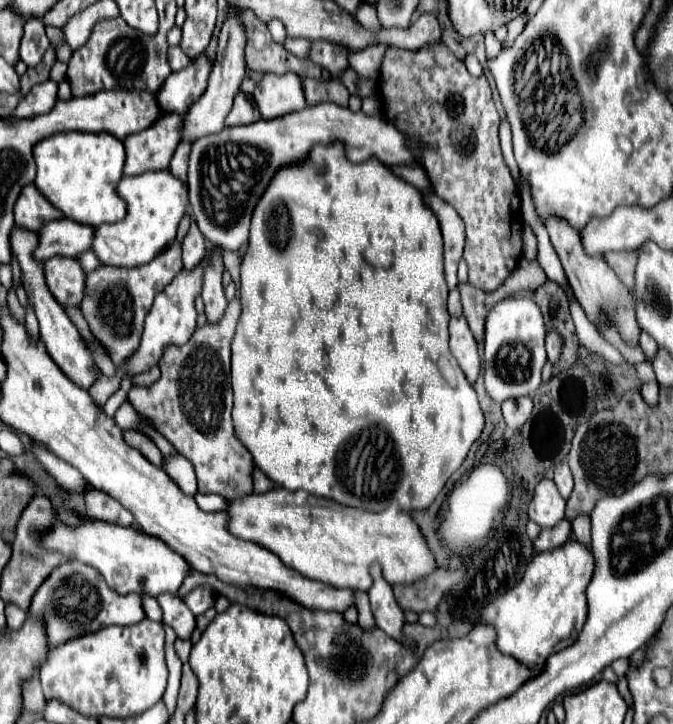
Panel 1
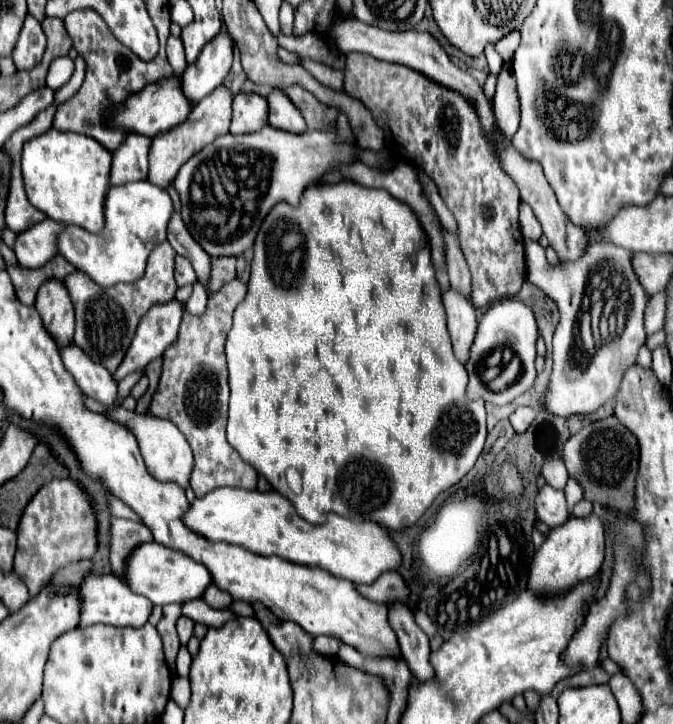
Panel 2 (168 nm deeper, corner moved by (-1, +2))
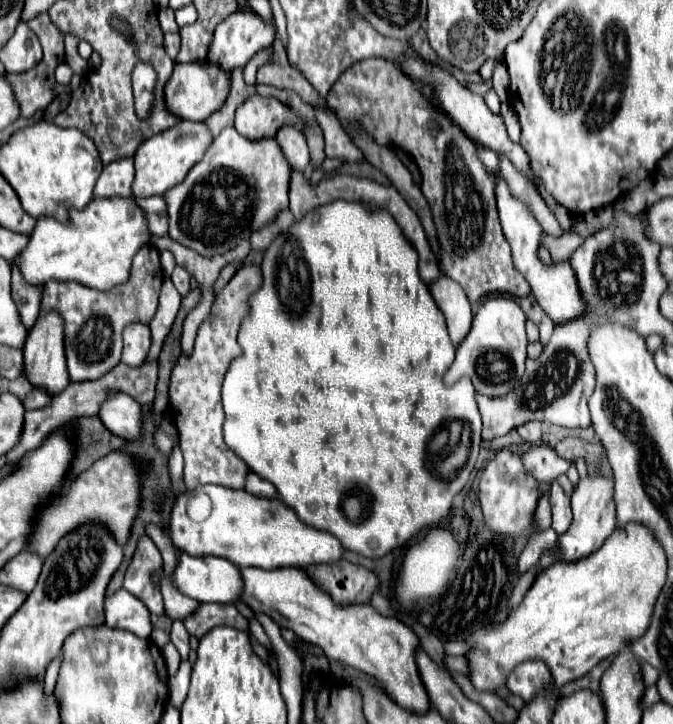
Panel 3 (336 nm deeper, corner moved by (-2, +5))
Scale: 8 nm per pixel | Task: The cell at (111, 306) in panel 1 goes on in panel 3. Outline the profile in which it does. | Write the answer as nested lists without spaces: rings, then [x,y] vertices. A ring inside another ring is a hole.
[[[143,246],[135,256],[131,278],[113,290],[99,292],[79,282],[49,280],[43,288],[41,310],[61,310],[65,320],[65,350],[67,368],[71,380],[97,380],[113,370],[121,360],[123,328],[131,322],[151,322],[159,304],[159,292],[163,284],[163,272],[159,262],[159,250],[155,246]]]

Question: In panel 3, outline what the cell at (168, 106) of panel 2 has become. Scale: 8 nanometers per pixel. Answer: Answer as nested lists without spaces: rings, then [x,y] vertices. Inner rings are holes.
[[[175,64],[171,78],[165,84],[165,106],[179,120],[207,120],[227,98],[229,74],[209,64]]]

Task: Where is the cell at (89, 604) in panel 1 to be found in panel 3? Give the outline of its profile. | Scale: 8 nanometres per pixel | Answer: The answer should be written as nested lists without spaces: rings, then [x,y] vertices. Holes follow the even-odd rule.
[[[117,590],[113,596],[105,598],[105,622],[111,628],[131,630],[143,638],[149,638],[153,628],[147,606],[127,590]]]

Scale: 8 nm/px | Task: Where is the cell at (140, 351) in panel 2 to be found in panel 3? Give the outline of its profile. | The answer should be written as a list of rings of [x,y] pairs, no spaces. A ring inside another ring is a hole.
[[[135,322],[129,324],[123,332],[125,348],[123,348],[123,358],[121,362],[127,366],[139,366],[145,362],[145,356],[151,346],[151,328],[149,324]]]

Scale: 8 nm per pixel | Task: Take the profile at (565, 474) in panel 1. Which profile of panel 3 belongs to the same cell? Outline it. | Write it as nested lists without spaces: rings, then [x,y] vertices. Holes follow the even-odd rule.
[[[535,446],[529,452],[525,452],[523,464],[525,464],[525,470],[537,482],[547,482],[547,484],[555,482],[569,468],[569,462],[559,458],[557,452],[549,446]]]

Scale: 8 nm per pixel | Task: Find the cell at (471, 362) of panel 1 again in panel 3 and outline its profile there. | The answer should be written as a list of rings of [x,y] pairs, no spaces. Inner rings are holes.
[[[441,276],[429,288],[431,288],[433,300],[437,302],[439,310],[447,318],[451,342],[455,346],[459,346],[465,340],[467,332],[471,330],[471,322],[473,322],[471,304],[469,304],[463,288],[457,282],[453,282],[453,278],[449,278],[449,276]]]

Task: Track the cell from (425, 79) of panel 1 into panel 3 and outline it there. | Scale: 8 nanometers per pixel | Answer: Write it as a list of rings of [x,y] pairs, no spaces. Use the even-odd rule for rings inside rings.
[[[365,58],[339,76],[327,94],[327,104],[337,112],[341,124],[357,118],[377,144],[401,148],[413,156],[423,176],[421,190],[437,224],[441,272],[463,286],[471,304],[493,292],[519,298],[529,294],[527,280],[515,268],[511,246],[501,230],[495,200],[499,178],[483,166],[475,142],[461,126],[427,102],[405,72],[383,58]]]

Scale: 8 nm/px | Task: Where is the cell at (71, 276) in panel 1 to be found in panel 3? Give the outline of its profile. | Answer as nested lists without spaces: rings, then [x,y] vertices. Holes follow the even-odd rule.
[[[49,310],[37,316],[33,328],[29,330],[23,354],[25,354],[25,370],[27,378],[35,388],[45,388],[49,394],[59,394],[67,388],[69,372],[67,372],[67,358],[65,358],[65,342],[63,342],[63,332],[65,332],[65,320],[57,310]]]

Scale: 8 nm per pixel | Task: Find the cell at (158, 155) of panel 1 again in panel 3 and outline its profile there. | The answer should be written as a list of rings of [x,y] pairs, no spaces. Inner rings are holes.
[[[121,158],[107,164],[95,184],[95,198],[109,196],[131,196],[131,186],[135,180],[135,162],[133,158]]]

